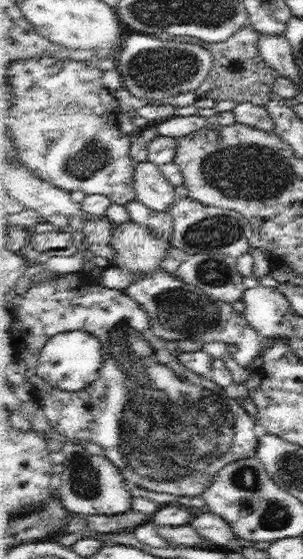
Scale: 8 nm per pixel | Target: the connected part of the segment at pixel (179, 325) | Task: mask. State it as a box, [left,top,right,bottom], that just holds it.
[127,268,264,369]

